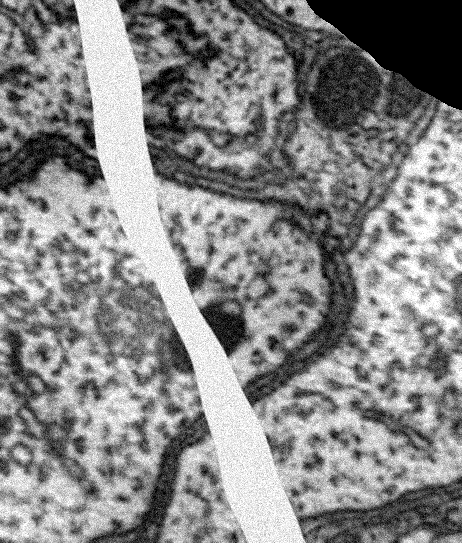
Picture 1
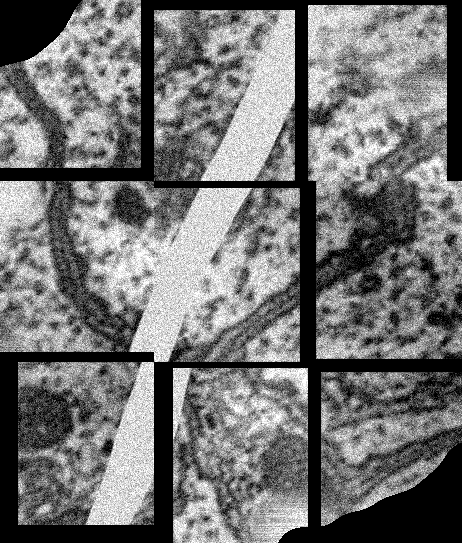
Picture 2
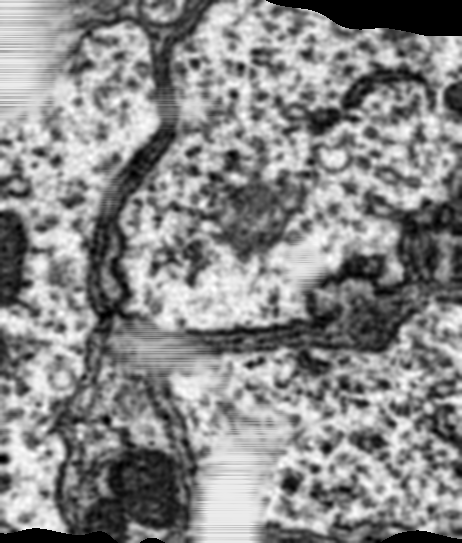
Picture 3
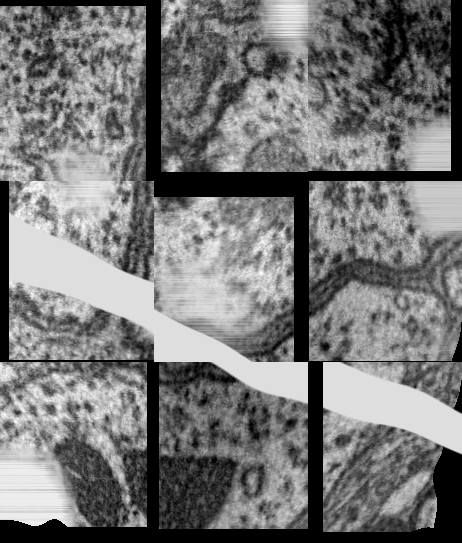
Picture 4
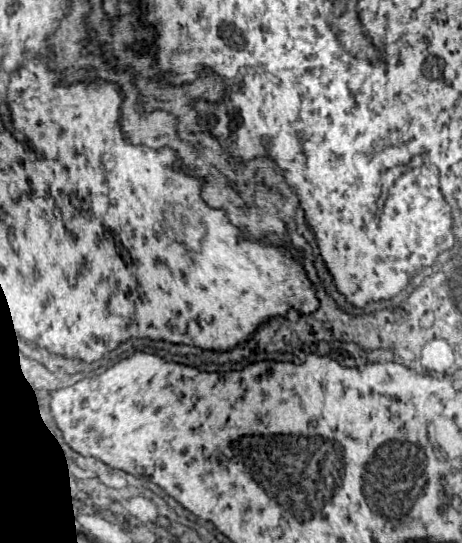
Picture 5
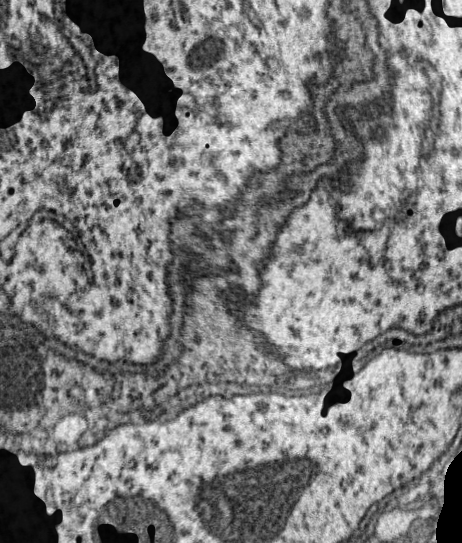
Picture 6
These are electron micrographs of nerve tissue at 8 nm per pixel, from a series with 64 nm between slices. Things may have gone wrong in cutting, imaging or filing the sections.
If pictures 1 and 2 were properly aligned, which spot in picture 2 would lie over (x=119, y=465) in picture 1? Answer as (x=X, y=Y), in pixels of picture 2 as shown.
(x=72, y=81)

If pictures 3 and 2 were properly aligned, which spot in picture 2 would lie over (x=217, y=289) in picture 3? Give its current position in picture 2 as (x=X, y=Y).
(x=220, y=276)

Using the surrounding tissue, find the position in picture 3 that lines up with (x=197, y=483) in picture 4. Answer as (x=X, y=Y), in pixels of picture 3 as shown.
(x=9, y=237)

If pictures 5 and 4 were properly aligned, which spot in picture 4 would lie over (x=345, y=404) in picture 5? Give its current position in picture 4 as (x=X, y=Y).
(x=116, y=416)

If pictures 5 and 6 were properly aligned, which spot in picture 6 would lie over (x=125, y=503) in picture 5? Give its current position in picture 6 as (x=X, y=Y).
(x=407, y=519)

